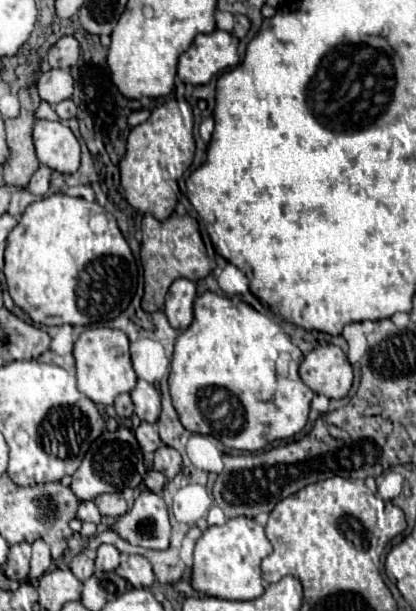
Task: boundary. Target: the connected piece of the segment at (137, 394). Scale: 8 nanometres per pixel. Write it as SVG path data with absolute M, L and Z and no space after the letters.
M139 379L137 387L131 391L131 399L133 399L133 405L135 405L135 415L141 421L147 421L151 425L155 425L159 421L161 397L159 397L159 391L153 385Z

